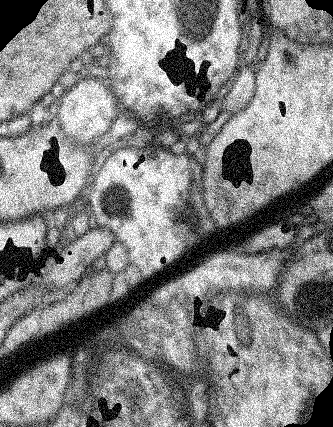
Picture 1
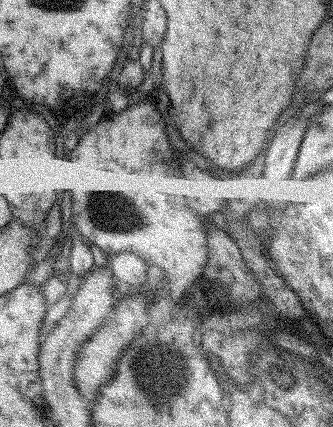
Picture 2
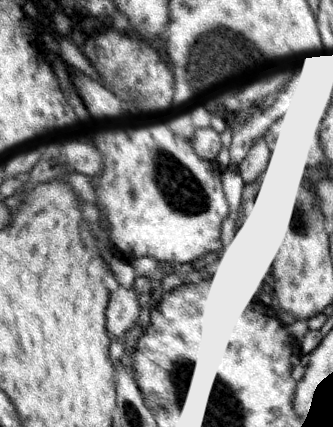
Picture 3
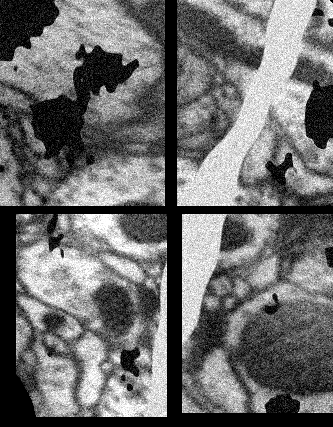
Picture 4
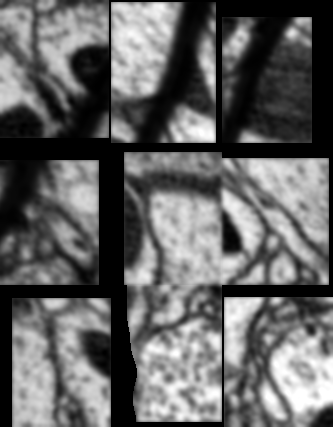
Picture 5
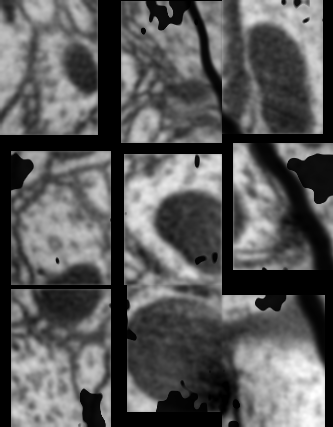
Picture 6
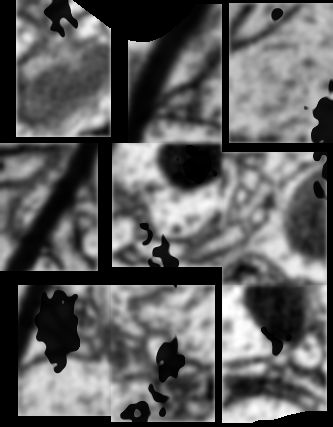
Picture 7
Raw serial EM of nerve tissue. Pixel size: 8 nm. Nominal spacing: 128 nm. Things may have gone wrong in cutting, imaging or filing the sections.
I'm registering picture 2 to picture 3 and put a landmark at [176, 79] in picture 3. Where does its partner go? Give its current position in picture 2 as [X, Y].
[202, 342]

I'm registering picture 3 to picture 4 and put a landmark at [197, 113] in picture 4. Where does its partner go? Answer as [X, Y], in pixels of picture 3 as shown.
[36, 204]

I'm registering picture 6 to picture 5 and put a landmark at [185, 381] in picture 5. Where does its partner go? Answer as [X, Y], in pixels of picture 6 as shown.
[31, 392]

